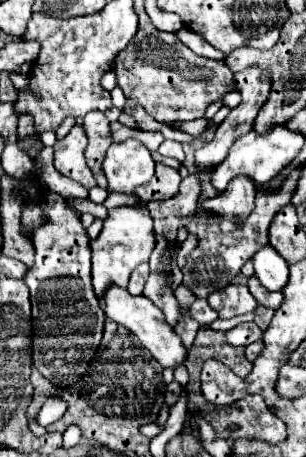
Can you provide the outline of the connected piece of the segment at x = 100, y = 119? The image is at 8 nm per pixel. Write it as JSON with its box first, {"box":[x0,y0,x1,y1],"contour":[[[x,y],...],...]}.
{"box":[84,112,112,188],"contour":[[[90,112],[84,116],[84,130],[88,136],[88,146],[86,146],[88,168],[94,172],[98,186],[106,188],[106,176],[104,176],[100,166],[102,166],[102,160],[106,156],[108,146],[112,144],[108,118],[102,112]]]}

